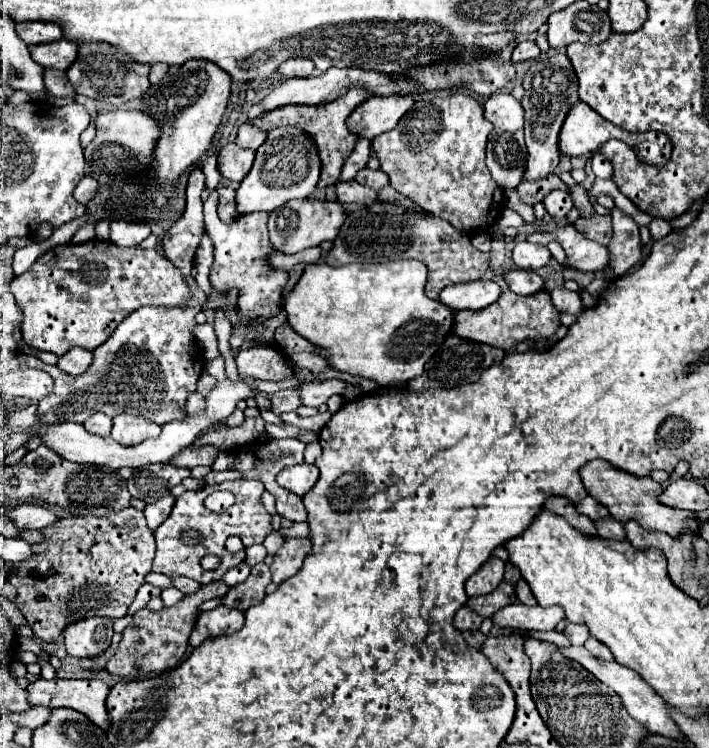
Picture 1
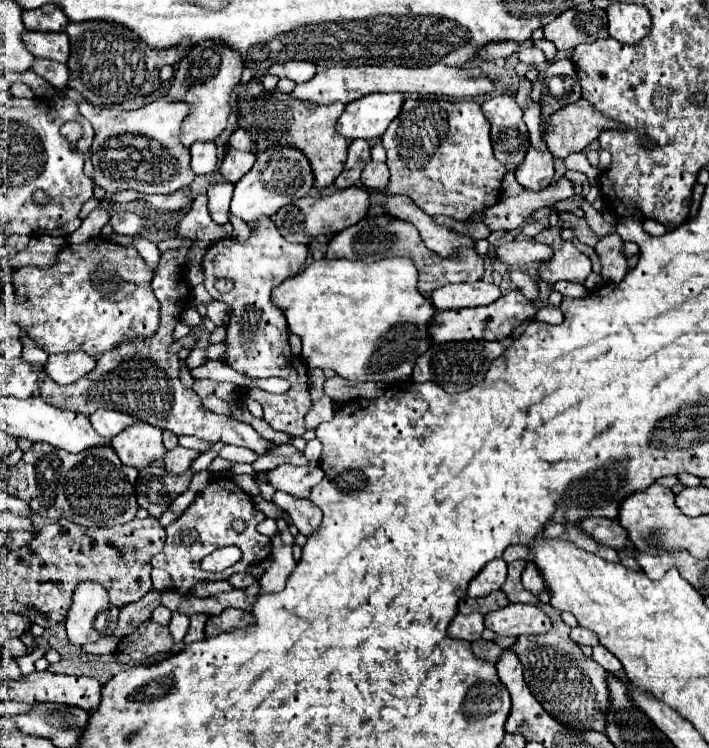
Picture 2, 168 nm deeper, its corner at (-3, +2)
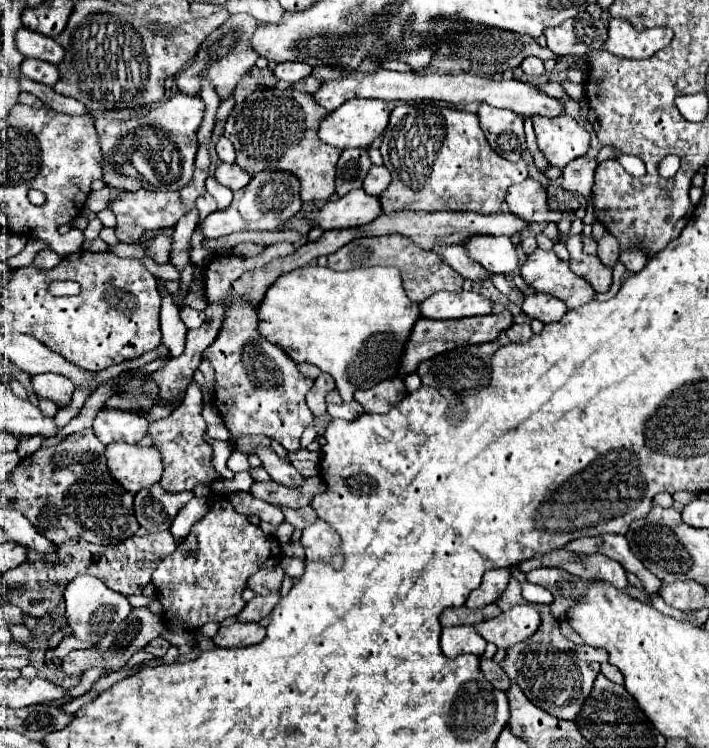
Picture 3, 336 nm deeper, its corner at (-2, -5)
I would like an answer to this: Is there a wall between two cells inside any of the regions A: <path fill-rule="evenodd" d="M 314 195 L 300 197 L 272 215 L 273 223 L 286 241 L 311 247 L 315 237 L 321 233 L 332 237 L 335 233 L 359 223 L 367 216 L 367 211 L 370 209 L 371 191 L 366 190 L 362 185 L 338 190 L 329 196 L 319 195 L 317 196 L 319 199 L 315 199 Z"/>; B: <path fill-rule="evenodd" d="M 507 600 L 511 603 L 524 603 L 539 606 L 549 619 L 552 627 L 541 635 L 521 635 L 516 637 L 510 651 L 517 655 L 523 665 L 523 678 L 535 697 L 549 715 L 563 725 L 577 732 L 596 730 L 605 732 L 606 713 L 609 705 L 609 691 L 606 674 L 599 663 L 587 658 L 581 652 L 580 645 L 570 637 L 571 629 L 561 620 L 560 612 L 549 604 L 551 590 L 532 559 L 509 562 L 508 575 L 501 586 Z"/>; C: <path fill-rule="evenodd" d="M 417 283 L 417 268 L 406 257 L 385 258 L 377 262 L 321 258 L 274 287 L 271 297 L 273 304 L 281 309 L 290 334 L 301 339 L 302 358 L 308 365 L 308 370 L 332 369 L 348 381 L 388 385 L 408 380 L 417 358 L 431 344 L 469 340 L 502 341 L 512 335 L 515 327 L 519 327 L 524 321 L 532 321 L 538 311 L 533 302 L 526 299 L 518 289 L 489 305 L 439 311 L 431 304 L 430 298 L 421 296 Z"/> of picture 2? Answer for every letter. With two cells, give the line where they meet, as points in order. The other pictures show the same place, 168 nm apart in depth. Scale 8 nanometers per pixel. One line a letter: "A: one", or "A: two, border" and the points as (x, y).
A: one
B: two, border (527, 561), (521, 573), (521, 583), (541, 602), (548, 603)
C: two, border (436, 310), (429, 321), (427, 329), (432, 343)

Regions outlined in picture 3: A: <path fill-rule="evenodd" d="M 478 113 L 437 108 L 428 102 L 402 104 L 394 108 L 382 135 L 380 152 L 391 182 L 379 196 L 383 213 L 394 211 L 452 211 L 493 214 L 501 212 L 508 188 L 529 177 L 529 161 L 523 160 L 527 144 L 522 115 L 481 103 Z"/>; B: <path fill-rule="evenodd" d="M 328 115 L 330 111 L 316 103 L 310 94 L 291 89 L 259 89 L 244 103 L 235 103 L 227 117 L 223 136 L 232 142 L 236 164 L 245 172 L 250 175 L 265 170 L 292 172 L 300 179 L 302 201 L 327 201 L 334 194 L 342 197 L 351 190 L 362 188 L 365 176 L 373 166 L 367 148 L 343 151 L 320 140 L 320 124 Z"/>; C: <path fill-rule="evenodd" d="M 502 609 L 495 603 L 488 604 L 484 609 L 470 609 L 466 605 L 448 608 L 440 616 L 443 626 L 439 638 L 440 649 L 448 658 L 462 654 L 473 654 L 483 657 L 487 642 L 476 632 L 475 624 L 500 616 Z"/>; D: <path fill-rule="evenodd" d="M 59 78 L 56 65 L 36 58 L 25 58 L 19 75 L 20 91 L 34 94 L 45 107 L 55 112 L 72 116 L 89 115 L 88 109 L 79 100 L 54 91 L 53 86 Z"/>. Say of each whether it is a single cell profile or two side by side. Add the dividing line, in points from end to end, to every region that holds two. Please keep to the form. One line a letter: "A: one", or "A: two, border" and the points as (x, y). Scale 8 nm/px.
A: two, border (477, 114), (479, 126), (489, 145), (510, 161), (522, 159)
B: two, border (342, 150), (335, 166), (335, 193)
C: two, border (473, 625), (461, 623), (443, 627)
D: two, border (20, 75), (36, 81), (52, 87)

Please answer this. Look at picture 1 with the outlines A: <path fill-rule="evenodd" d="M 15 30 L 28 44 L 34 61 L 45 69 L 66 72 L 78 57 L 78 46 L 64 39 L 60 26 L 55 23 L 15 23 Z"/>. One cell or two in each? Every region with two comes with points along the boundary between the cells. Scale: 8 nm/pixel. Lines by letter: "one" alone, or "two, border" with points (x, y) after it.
A: two, border (63, 38), (46, 42), (29, 46)

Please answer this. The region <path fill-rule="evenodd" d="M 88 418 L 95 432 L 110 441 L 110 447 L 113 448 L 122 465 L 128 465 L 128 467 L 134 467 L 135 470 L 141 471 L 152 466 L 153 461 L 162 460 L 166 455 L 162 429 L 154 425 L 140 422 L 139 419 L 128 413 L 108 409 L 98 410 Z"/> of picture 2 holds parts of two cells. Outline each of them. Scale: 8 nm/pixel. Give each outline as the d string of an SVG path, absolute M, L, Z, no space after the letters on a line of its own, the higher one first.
M108 409L98 410L96 413L89 415L88 418L95 432L108 441L111 441L113 437L119 435L124 429L140 422L139 419L132 417L128 413Z
M144 422L121 431L111 439L110 447L122 465L134 467L138 471L152 466L153 461L162 460L166 455L162 429Z

